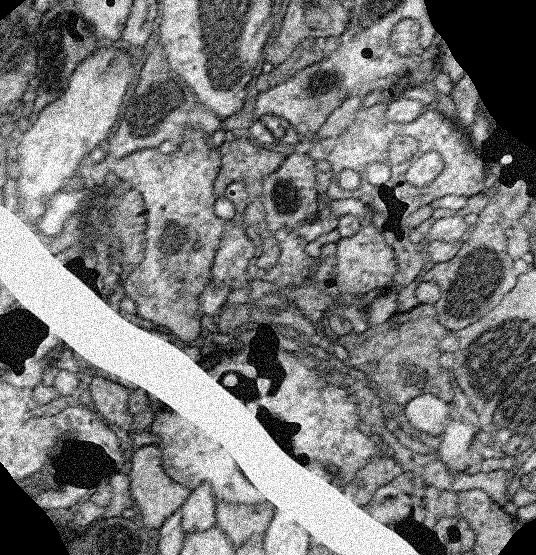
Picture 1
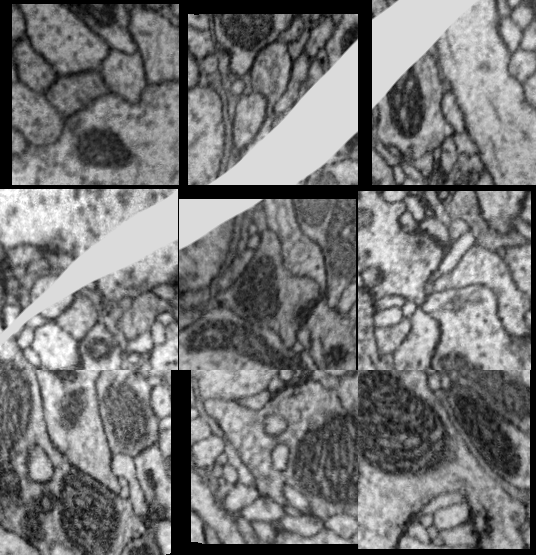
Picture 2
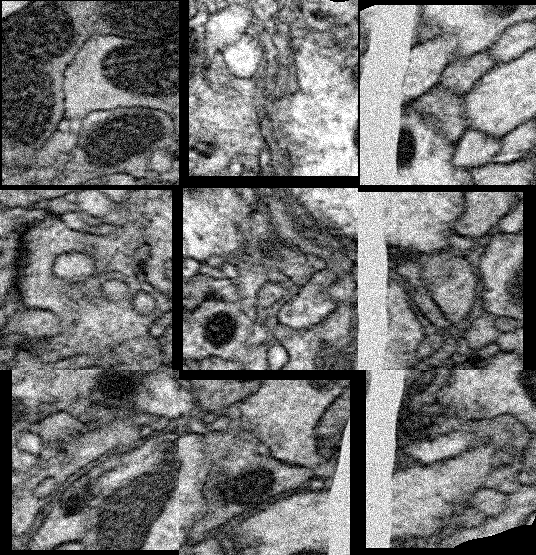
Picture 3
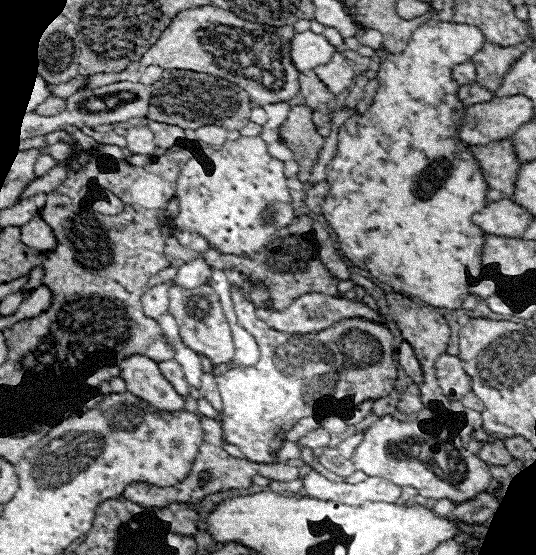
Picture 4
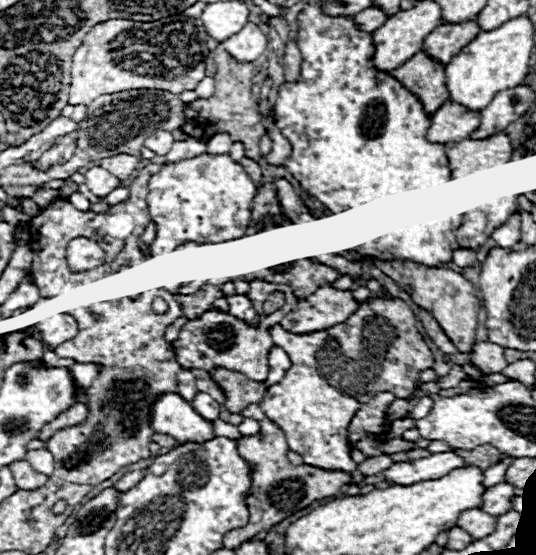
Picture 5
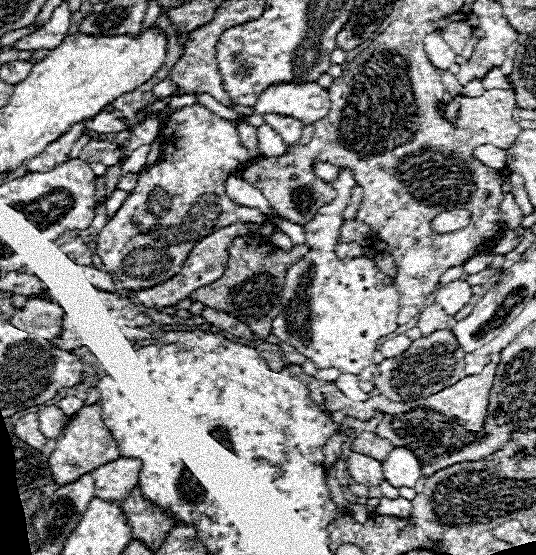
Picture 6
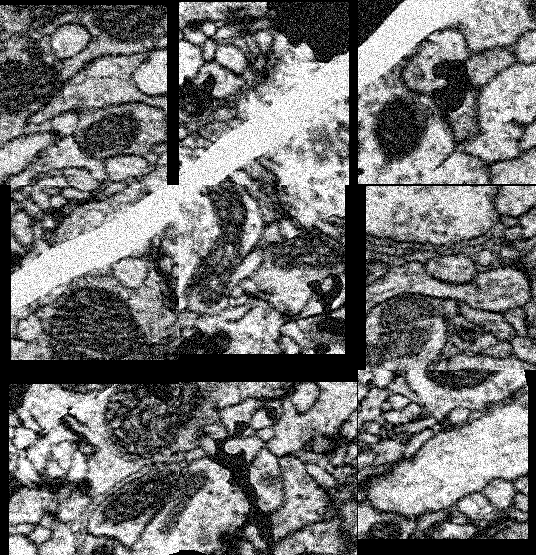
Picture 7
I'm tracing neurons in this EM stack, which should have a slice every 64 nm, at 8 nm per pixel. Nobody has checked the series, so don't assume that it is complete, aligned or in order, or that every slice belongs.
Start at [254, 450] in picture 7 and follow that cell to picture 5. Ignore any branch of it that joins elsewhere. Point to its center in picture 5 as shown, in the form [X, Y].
[172, 415]

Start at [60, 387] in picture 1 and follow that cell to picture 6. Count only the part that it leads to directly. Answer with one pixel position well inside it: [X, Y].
[39, 319]

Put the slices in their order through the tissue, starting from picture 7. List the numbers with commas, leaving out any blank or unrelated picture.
7, 2, 6, 4, 5, 3, 1

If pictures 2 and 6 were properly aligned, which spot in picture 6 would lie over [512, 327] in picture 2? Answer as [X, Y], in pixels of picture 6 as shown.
[254, 8]

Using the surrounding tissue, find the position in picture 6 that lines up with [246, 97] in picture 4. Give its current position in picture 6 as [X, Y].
[389, 395]

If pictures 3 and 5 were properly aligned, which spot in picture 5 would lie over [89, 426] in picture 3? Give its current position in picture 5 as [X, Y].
[100, 443]

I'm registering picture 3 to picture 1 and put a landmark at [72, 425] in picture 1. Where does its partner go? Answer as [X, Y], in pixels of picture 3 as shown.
[507, 298]

